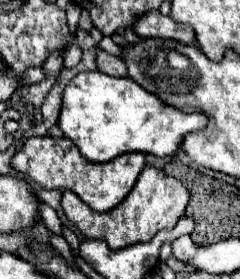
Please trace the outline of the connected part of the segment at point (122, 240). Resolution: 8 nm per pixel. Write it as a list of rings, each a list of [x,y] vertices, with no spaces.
[[[146,166],[130,194],[124,202],[120,202],[116,208],[110,210],[110,214],[98,214],[88,208],[74,192],[66,190],[62,196],[62,208],[70,222],[76,224],[76,228],[86,236],[94,240],[106,240],[112,250],[120,250],[128,244],[136,242],[148,242],[158,230],[172,230],[180,216],[184,214],[184,208],[188,204],[188,190],[182,186],[180,180],[166,176],[162,170],[154,166]]]

